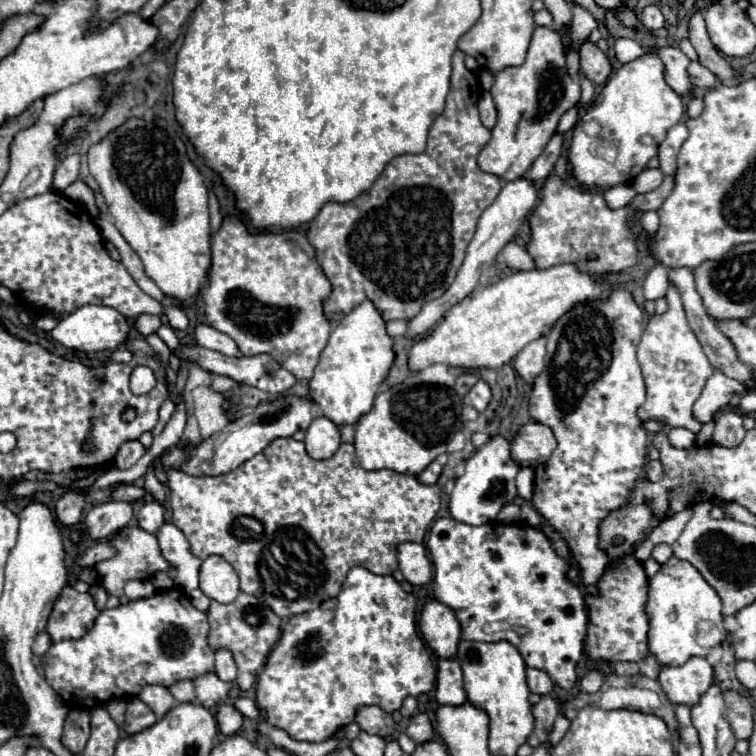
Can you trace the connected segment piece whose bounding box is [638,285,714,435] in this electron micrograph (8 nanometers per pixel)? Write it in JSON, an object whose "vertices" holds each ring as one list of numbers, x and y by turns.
{"vertices":[[670,285,666,301,668,311,664,315,650,317,650,323,638,343,638,361,646,383,646,403,638,409,638,417,642,421,654,419,668,427,684,427,690,429,694,435,698,435,702,425,692,417,692,405,700,397,714,369,686,321,684,305,674,285]]}

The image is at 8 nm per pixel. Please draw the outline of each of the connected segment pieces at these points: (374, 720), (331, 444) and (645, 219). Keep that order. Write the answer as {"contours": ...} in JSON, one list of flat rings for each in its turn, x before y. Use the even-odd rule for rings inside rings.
{"contours":[[[372,705,372,707,362,707,356,713,356,723,360,725,362,731,370,733,370,735,378,735,378,737,390,737,394,733,394,719,390,713,382,711,380,707]],[[318,417,306,431,306,451,312,459,330,459,340,447,340,431,326,417]],[[646,211,646,213,642,213,640,223,642,223,644,231,646,231,650,237,654,237,654,235,656,235,656,231,658,231,658,223,660,223,658,213,656,213,656,211]]]}

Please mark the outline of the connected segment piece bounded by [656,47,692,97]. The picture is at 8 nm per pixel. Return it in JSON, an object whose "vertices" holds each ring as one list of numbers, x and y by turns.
{"vertices":[[664,47,664,49,656,49,656,53,660,55,660,59,666,65,666,83,680,95,690,95,692,83,688,79,686,67,690,63,690,59,676,47]]}

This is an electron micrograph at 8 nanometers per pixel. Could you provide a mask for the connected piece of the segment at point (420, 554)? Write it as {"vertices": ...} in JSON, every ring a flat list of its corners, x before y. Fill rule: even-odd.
{"vertices":[[402,543,398,547,398,565,412,585,426,585,432,577,432,561,422,543]]}

